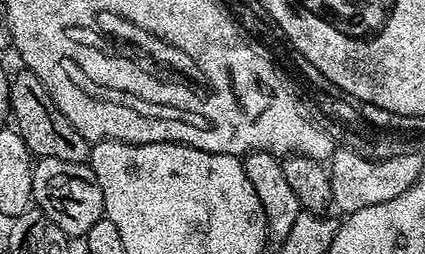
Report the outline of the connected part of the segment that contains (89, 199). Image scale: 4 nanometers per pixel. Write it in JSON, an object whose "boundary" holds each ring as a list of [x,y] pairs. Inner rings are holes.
{"boundary":[[[58,157],[37,158],[32,169],[32,203],[51,226],[71,236],[88,236],[98,221],[105,218],[102,185],[88,163],[58,161]]]}

